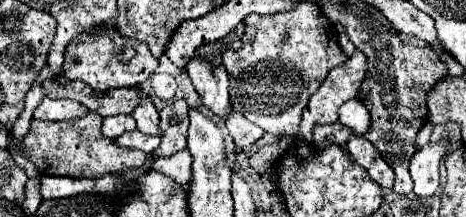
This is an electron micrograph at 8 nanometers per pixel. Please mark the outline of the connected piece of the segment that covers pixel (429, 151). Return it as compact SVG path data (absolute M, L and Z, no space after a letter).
M449 139L429 143L411 157L411 177L419 197L431 197L439 187L439 163L449 153Z

